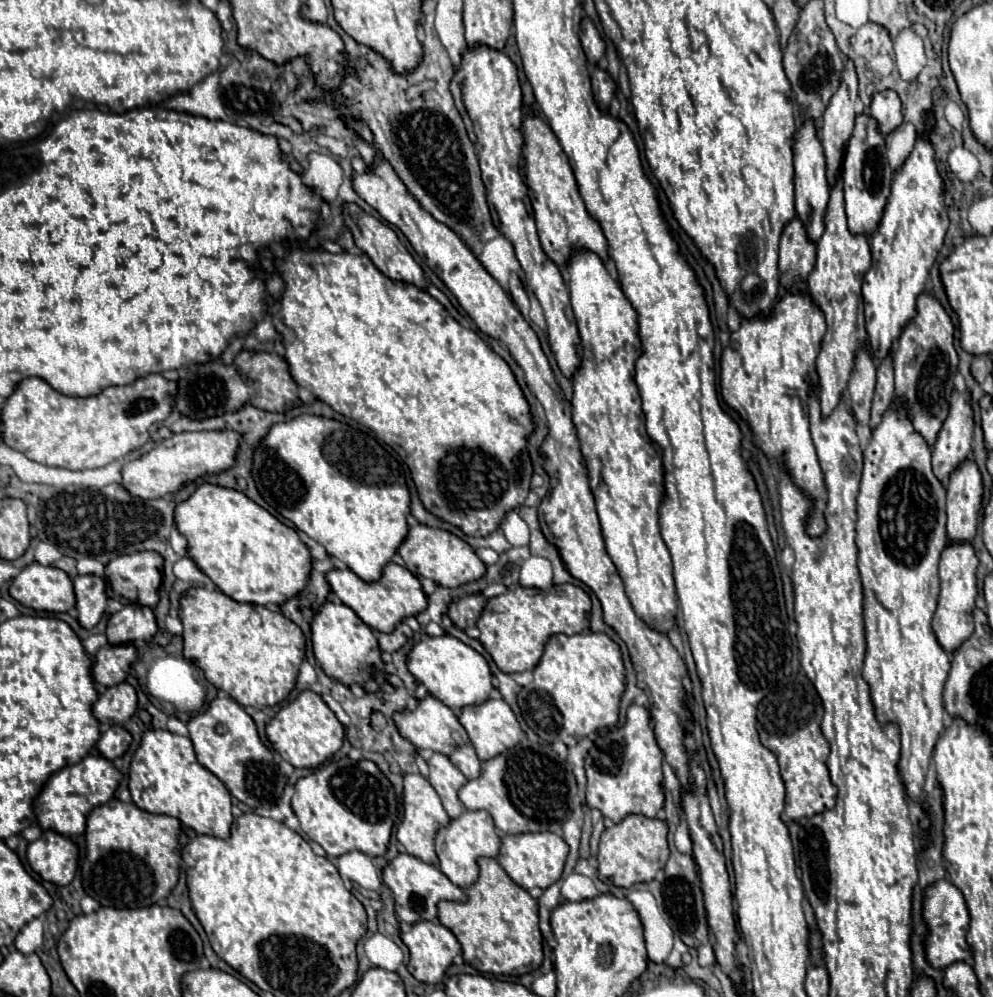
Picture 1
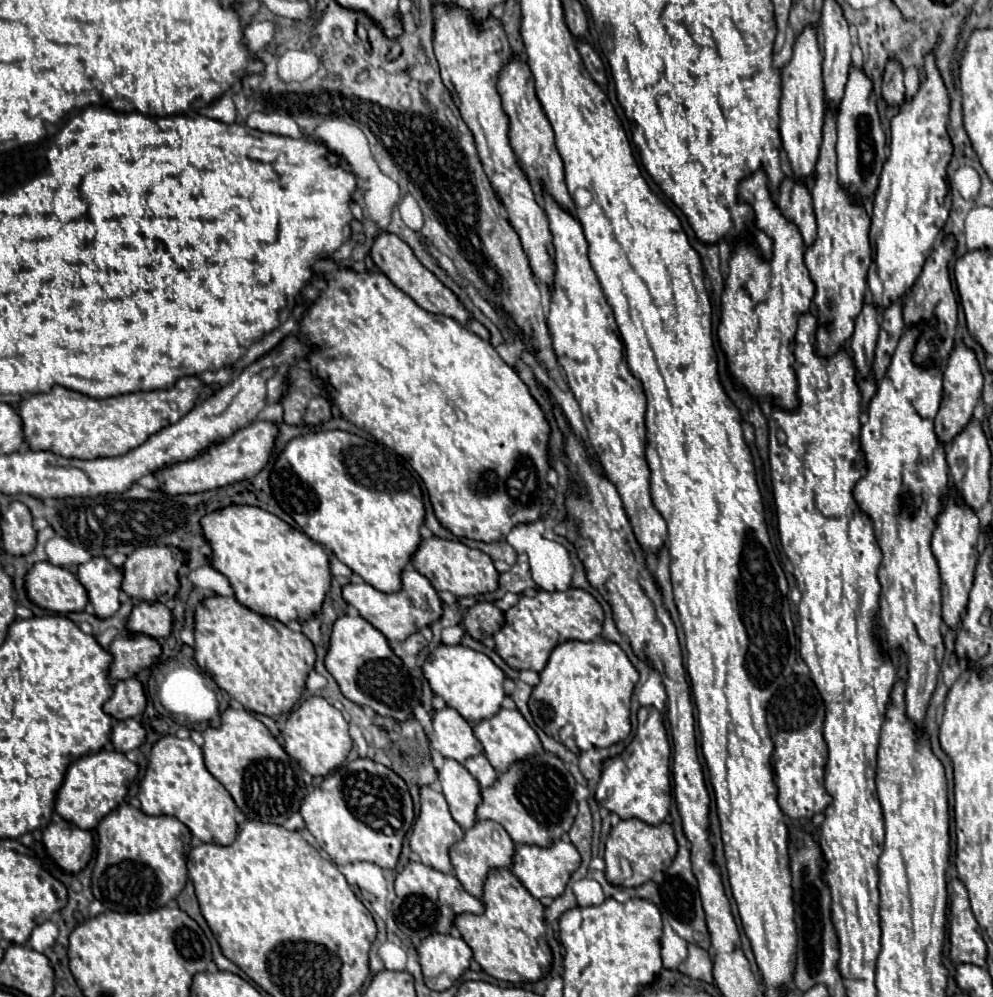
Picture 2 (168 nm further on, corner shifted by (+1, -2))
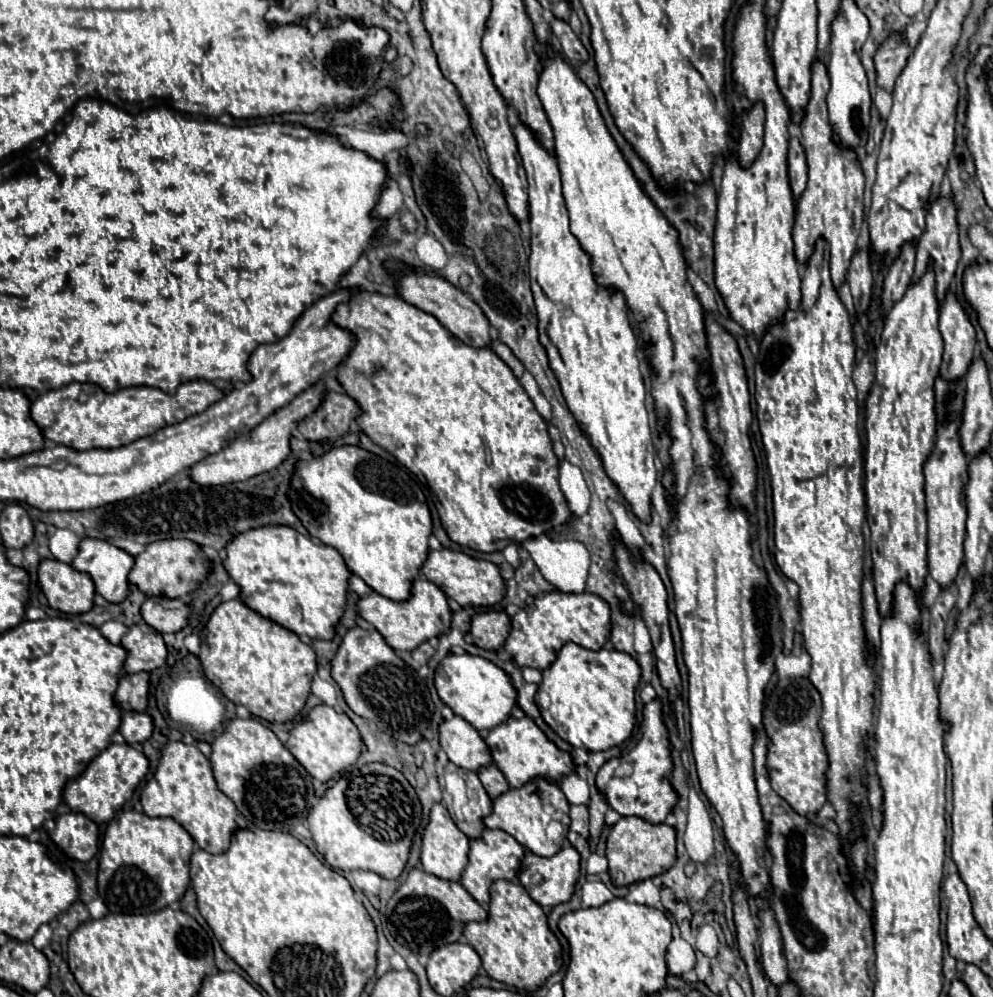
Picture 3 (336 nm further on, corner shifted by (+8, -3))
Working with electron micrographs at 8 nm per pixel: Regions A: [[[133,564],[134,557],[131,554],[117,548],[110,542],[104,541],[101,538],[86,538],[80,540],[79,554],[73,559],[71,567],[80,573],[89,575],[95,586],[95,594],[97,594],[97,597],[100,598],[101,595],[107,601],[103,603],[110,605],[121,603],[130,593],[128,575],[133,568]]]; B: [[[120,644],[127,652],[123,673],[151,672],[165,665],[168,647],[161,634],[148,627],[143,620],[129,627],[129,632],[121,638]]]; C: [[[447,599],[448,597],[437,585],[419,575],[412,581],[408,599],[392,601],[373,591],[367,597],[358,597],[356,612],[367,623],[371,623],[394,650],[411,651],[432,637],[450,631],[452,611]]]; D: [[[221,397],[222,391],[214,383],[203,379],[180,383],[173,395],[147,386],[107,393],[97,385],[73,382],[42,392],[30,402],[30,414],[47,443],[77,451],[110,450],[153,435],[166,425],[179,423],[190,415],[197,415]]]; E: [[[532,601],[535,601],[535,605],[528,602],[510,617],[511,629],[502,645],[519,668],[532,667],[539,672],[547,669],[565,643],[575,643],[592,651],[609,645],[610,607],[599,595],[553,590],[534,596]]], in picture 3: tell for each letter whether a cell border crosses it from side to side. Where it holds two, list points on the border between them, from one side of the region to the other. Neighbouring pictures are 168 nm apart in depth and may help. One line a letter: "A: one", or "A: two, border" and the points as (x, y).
A: one
B: one
C: one
D: one
E: one

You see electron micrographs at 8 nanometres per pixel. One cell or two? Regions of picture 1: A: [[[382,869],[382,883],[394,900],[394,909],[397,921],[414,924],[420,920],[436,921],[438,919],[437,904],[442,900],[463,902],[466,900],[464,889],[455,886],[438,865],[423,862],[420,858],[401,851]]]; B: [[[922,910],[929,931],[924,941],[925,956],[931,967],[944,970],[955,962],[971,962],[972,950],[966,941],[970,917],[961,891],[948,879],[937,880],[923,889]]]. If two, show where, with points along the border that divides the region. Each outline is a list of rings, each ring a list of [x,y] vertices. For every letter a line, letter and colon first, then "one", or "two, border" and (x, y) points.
A: one
B: one

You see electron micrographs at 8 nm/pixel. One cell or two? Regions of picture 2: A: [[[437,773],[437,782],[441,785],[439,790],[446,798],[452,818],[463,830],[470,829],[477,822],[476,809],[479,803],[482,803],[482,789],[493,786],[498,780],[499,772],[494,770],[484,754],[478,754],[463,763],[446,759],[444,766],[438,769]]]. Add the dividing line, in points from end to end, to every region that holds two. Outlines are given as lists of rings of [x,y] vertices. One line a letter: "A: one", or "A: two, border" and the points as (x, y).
A: two, border (463, 763), (467, 771), (482, 788)

